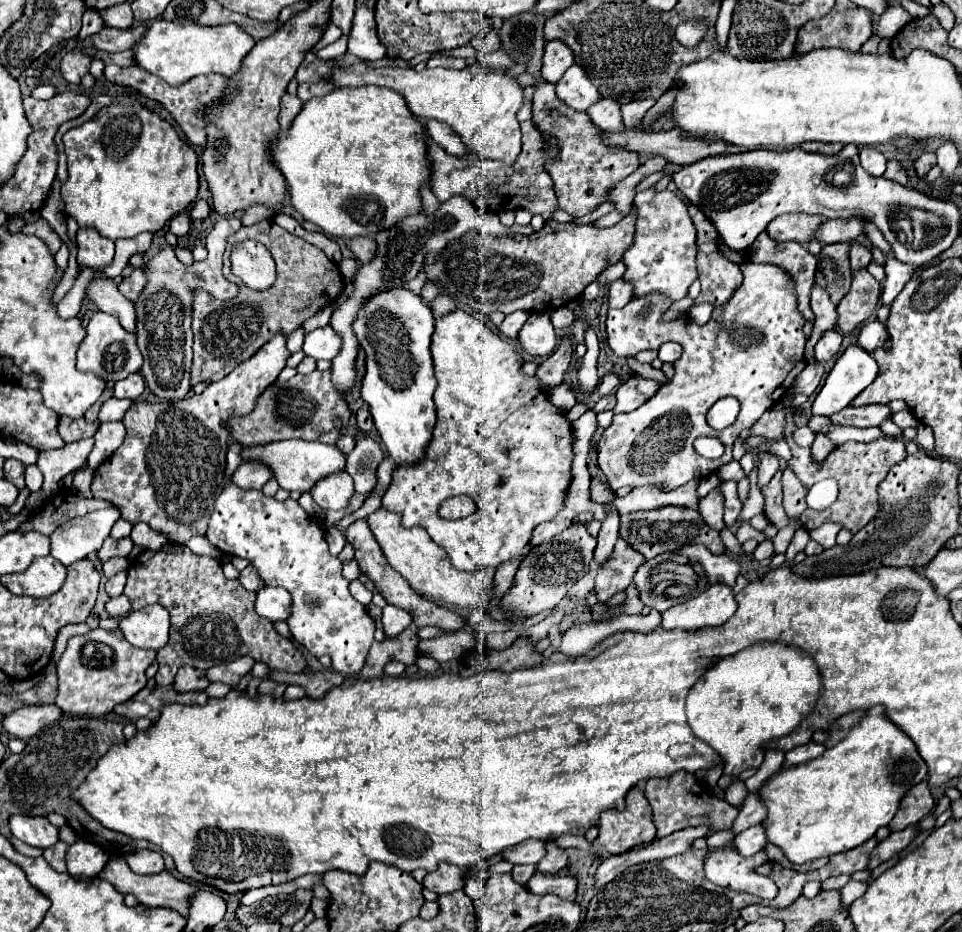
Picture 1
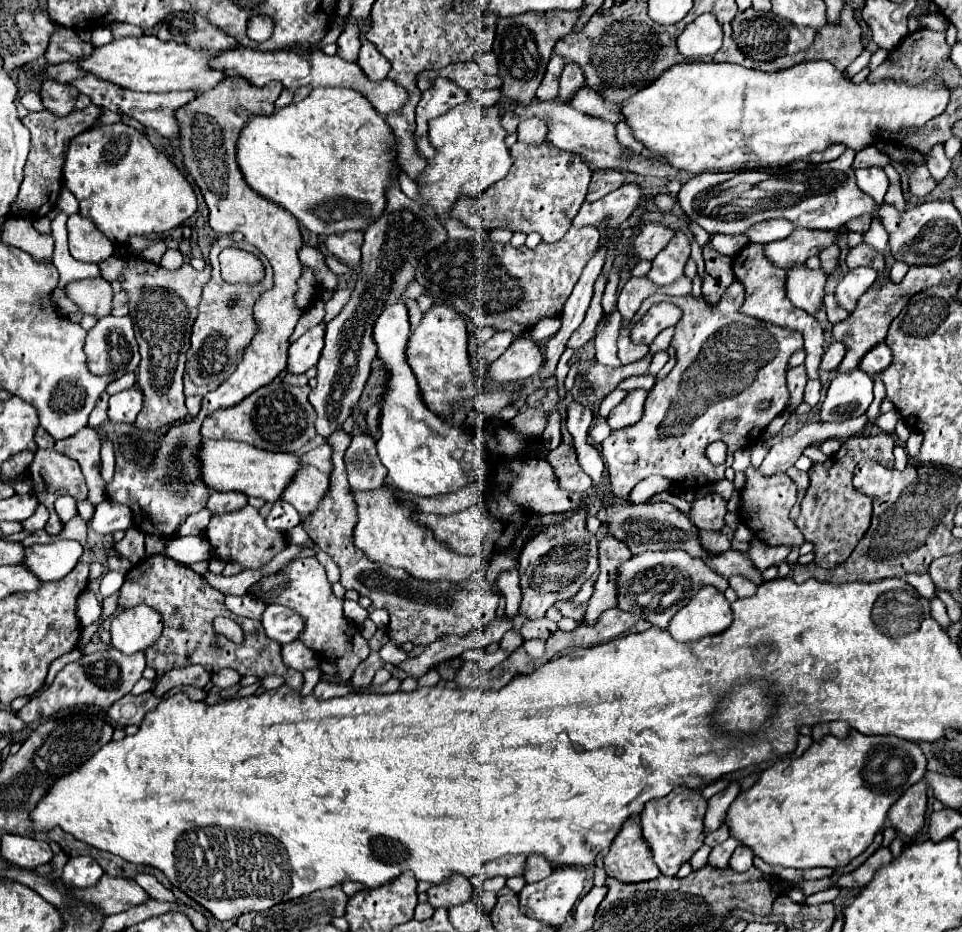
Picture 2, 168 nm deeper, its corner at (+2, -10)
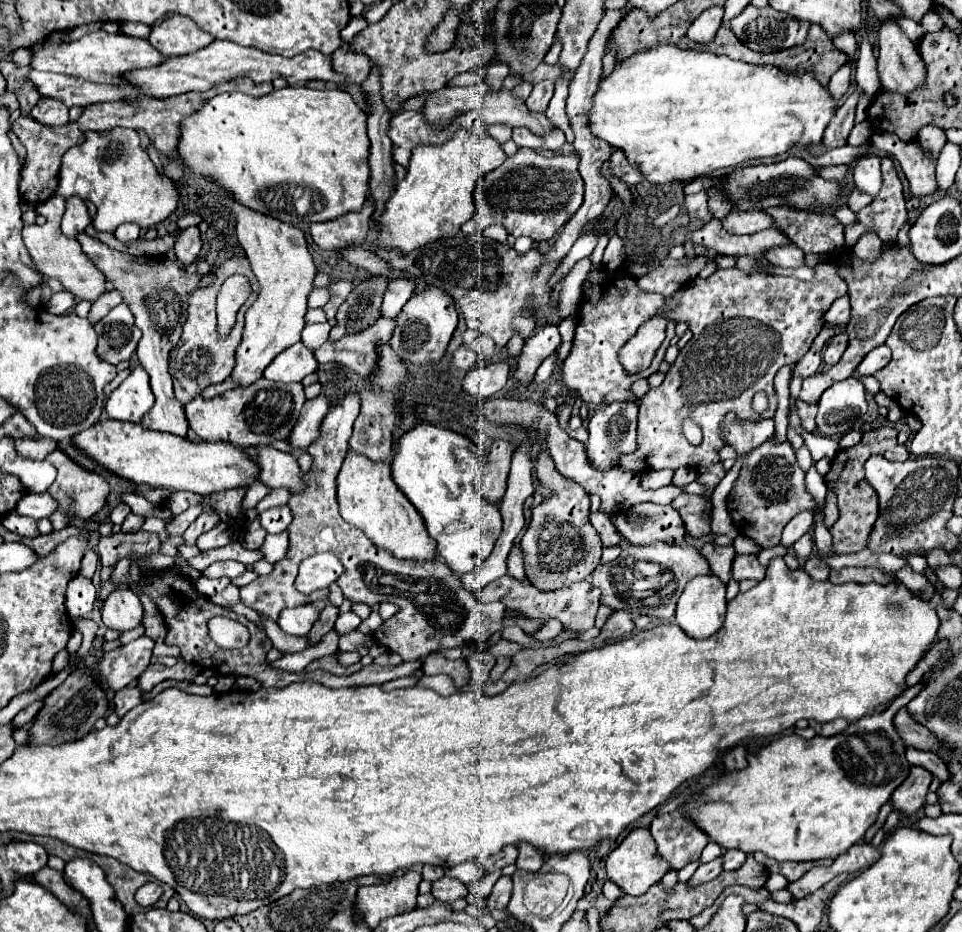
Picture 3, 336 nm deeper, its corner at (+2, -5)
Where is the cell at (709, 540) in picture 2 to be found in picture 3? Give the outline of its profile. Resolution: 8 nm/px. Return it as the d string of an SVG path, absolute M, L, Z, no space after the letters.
M706 543L700 553L708 559L710 563L710 569L716 577L720 577L724 583L728 583L732 577L730 577L730 565L732 565L732 559L736 555L734 547L718 547L716 543Z

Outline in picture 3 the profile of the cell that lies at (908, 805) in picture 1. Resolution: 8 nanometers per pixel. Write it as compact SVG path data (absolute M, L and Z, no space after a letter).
M912 767L906 781L892 793L894 811L914 815L926 803L926 793L930 783L932 783L930 771L922 767Z

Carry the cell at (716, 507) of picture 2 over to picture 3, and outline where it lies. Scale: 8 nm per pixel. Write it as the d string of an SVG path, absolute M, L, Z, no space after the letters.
M682 493L672 501L672 507L682 515L688 535L700 537L710 533L712 523L712 501L700 495Z

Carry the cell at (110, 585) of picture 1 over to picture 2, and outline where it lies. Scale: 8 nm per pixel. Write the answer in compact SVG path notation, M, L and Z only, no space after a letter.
M108 570L108 572L102 576L102 582L100 582L100 594L102 594L102 596L110 596L110 594L118 592L120 586L122 586L122 582L124 582L124 574Z

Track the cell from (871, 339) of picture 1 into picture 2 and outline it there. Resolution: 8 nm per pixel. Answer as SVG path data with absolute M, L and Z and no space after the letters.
M882 342L878 346L874 346L874 350L870 350L870 354L858 364L858 368L870 376L886 370L892 362L892 354L890 354L890 348Z

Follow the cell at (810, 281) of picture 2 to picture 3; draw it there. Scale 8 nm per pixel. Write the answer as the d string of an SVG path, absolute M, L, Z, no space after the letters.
M786 245L786 247L774 247L766 255L766 261L774 267L786 267L786 269L798 269L804 267L804 253L796 245Z

